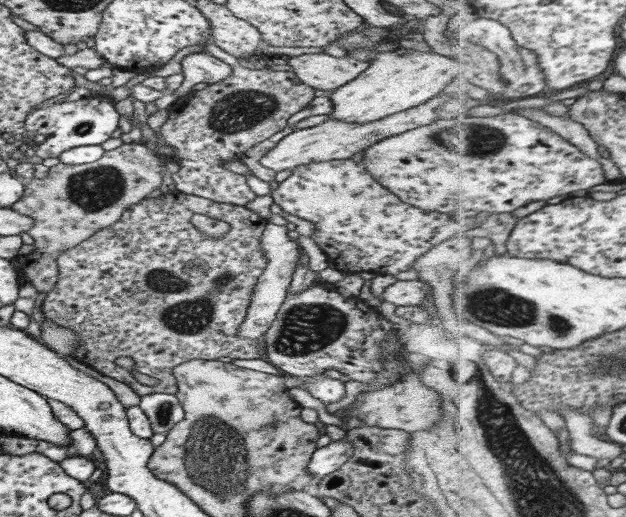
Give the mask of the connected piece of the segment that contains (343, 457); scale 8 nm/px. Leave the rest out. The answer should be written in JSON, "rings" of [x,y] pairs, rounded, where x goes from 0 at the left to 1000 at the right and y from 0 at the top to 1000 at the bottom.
{"rings":[[[551,845],[543,853],[527,855],[519,865],[505,867],[490,896],[490,913],[500,925],[513,928],[553,896],[561,876],[564,876],[564,867],[554,859]]]}

